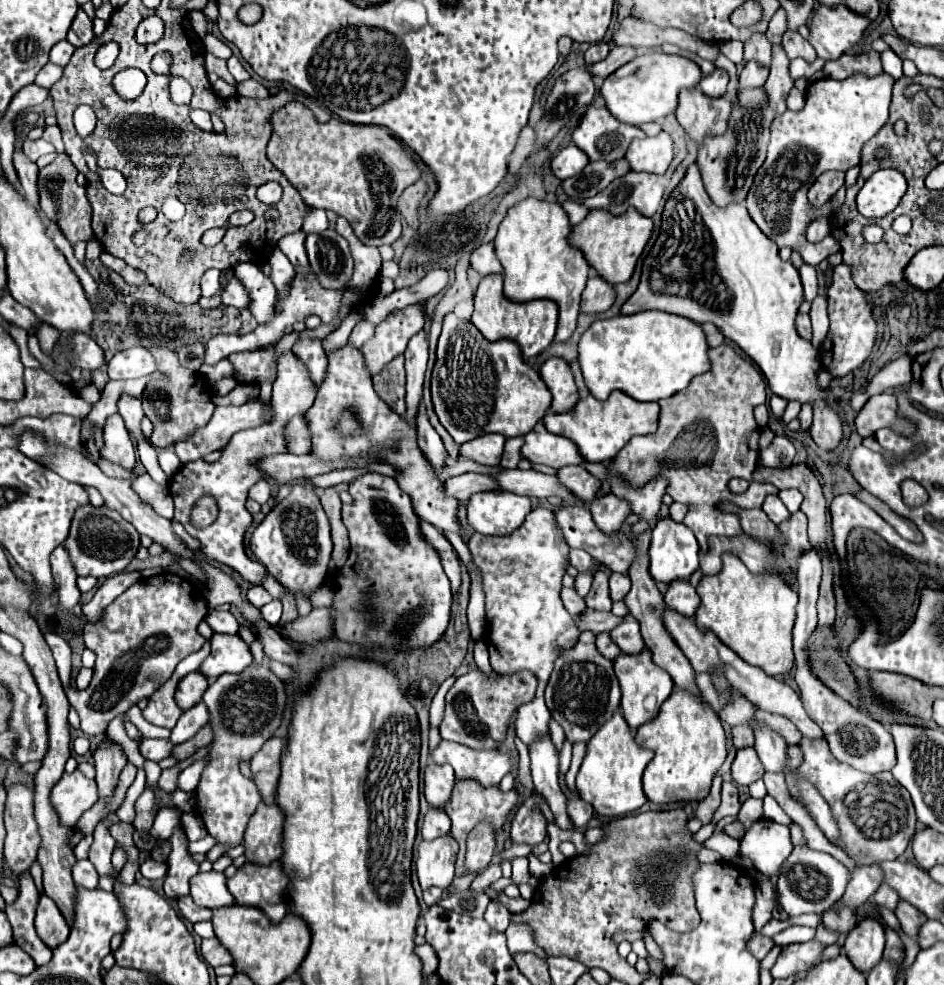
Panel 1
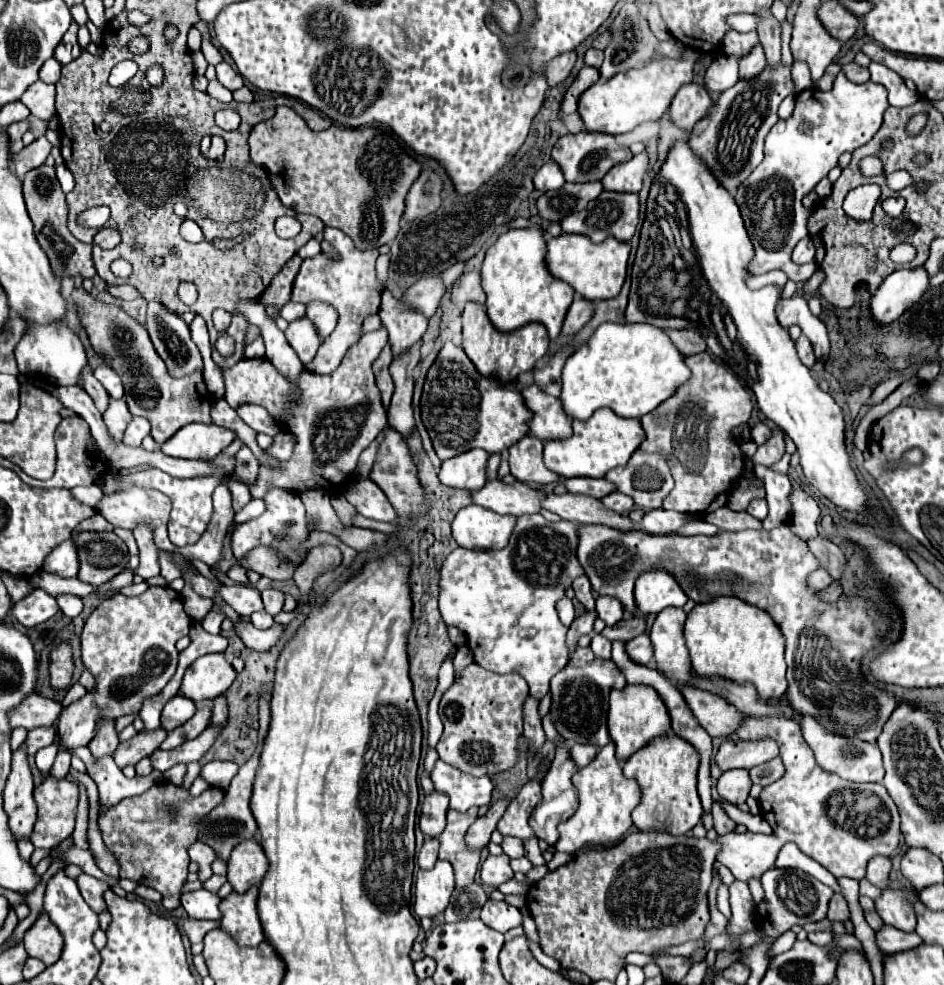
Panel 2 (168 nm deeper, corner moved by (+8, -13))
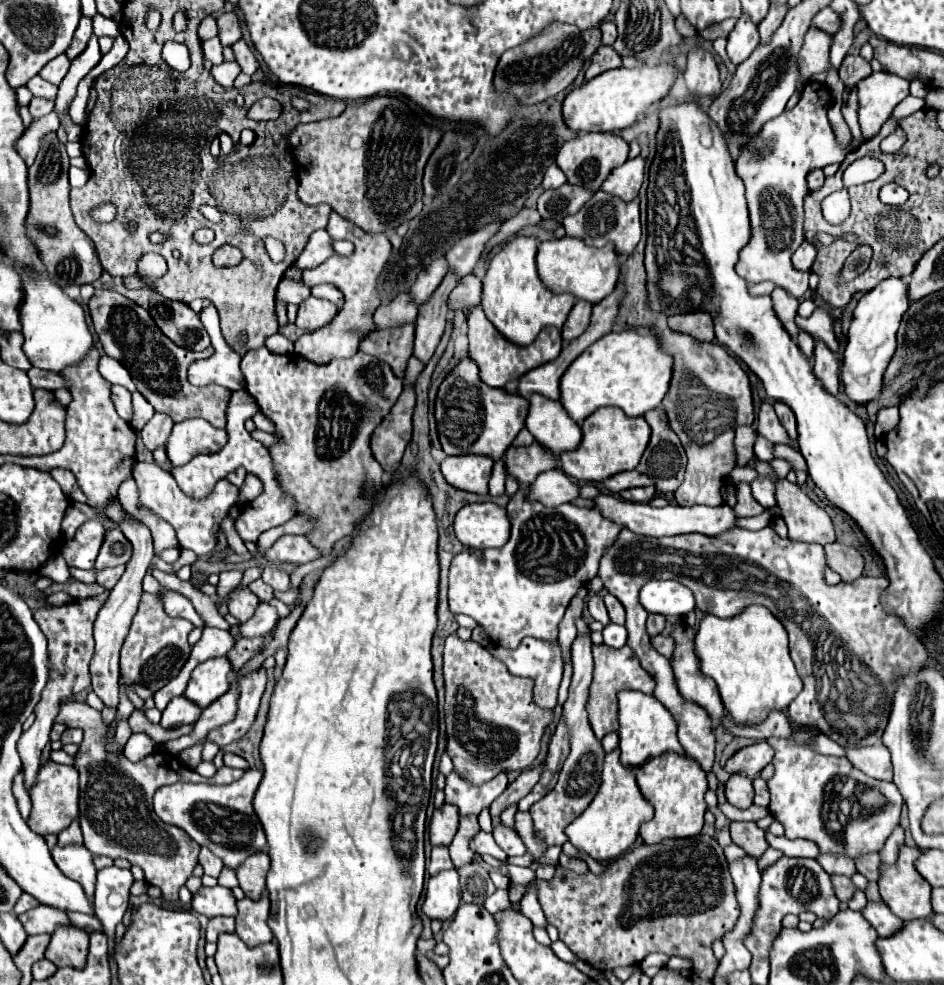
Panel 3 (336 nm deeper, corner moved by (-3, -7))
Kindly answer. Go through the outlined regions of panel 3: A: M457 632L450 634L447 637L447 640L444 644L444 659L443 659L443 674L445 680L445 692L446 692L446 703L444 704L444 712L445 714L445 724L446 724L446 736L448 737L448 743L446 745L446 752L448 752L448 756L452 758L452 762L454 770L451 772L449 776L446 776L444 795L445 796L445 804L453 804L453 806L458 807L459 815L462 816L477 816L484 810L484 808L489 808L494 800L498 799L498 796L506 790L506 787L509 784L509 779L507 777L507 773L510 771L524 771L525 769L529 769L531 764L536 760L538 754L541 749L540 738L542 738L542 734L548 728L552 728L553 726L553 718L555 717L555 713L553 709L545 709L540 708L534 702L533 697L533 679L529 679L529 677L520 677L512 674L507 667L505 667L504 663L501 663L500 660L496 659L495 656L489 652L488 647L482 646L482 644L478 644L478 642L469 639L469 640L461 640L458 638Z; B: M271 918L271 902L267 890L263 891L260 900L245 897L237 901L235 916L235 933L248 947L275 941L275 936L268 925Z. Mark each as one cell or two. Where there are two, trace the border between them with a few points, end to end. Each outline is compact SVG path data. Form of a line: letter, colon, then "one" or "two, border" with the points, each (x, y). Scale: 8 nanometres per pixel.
A: two, border (453, 772), (455, 771), (470, 783), (475, 784), (483, 783), (497, 773), (506, 773)
B: one

